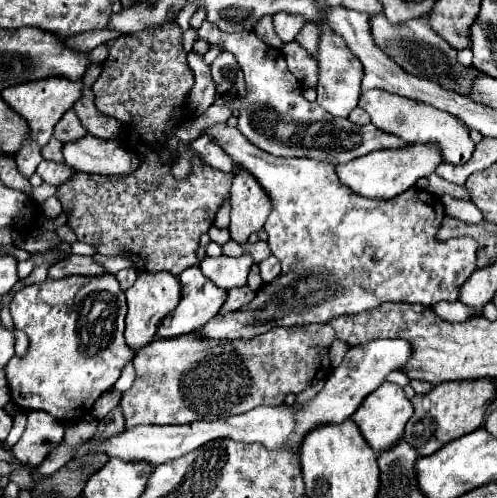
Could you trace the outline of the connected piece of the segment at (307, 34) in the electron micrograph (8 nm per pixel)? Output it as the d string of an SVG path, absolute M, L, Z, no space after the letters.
M307 23L305 27L303 27L303 31L295 37L295 41L303 47L303 49L307 49L313 57L317 55L317 43L319 43L319 31L317 31L317 27L313 25L313 23Z

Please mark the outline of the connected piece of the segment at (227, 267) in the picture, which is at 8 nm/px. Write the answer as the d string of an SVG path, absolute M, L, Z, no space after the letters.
M243 253L241 257L205 257L201 261L201 271L207 279L211 279L217 287L233 289L247 285L247 275L253 267L251 255Z

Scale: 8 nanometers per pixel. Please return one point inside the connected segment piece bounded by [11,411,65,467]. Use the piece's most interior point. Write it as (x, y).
(43, 432)

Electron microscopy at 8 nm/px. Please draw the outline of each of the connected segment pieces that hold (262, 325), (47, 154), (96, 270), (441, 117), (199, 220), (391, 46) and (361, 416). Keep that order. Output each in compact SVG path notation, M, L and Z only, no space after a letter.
M217 123L213 127L209 127L205 131L205 135L209 135L233 161L233 165L237 167L243 167L245 171L249 171L257 183L265 189L265 193L271 197L271 203L273 203L273 211L271 215L267 217L265 221L265 231L269 235L269 247L273 251L275 257L281 259L281 275L277 279L273 279L271 283L263 285L259 289L259 293L255 295L255 299L241 307L239 311L233 311L233 313L227 313L227 315L217 315L215 319L211 319L209 323L205 323L203 327L199 327L195 331L195 335L199 337L207 337L207 339L219 339L219 341L235 341L235 339L253 339L255 335L261 335L261 333L267 333L271 327L279 325L279 327L301 327L301 325L309 325L309 323L329 323L331 319L339 317L339 315L353 315L353 313L361 313L361 311L367 311L367 309L375 309L377 305L385 303L385 301L403 301L403 303L419 303L419 305L425 305L425 307L431 307L439 301L459 301L459 287L471 277L471 273L477 269L477 243L475 239L471 237L457 237L457 239L449 239L449 241L437 241L437 232L441 227L441 213L445 213L445 207L441 203L439 197L433 197L431 193L427 193L425 189L419 189L419 187L411 187L407 189L405 193L393 197L393 199L367 199L367 197L361 197L361 195L355 195L349 187L345 187L341 183L341 179L337 179L335 175L335 167L331 163L323 163L323 161L313 161L313 159L283 159L283 157L275 157L259 147L255 147L237 127L229 127L227 123Z
M55 137L47 143L47 147L43 147L43 159L49 159L49 161L63 161L63 143L59 143Z
M69 255L49 269L51 279L61 279L61 277L69 277L69 275L101 277L101 275L107 275L107 269L103 265L99 265L93 257L83 257L83 255Z
M367 91L367 95L361 97L359 107L369 113L371 123L377 129L397 135L397 137L405 139L407 143L431 143L431 141L439 143L441 151L443 151L443 159L447 163L463 165L471 159L471 155L475 151L475 143L469 137L469 129L463 127L463 123L459 123L459 119L455 119L451 113L439 111L427 103L395 97L387 91Z
M177 21L161 23L159 27L147 27L147 31L139 31L139 33L135 33L135 35L121 35L119 39L109 41L107 45L109 45L109 57L107 57L107 61L105 61L105 65L103 65L103 69L101 69L99 79L93 83L95 105L97 105L97 109L99 109L103 115L115 117L117 121L121 121L123 125L127 125L127 129L129 129L129 141L127 141L127 143L129 143L129 147L133 147L133 151L139 153L139 157L141 157L143 161L141 161L141 167L139 167L135 173L131 173L131 175L85 175L85 173L75 173L67 183L63 183L63 185L59 187L57 199L63 203L63 211L69 213L69 221L67 221L67 223L73 227L77 239L79 239L79 241L85 241L85 243L89 243L89 245L93 245L93 247L97 247L97 251L99 251L101 255L121 257L121 255L125 255L125 253L135 253L135 255L147 259L147 261L145 261L145 269L147 269L147 271L151 271L151 273L167 271L167 273L171 273L171 275L179 275L179 273L185 271L187 267L199 265L199 257L197 257L199 237L209 231L209 227L211 227L213 221L215 221L215 215L217 215L219 207L221 207L223 201L229 197L229 187L231 187L231 181L233 181L233 173L223 173L223 171L211 169L211 167L203 165L197 157L193 159L193 173L191 173L185 181L175 179L173 173L171 173L171 165L181 157L181 153L187 149L187 145L179 147L177 153L171 153L169 147L167 147L167 141L169 141L169 137L171 137L171 129L179 123L179 119L181 119L183 113L185 113L187 95L189 95L189 91L191 91L191 87L193 87L193 83L195 83L193 71L189 69L189 65L187 65L187 61L185 61L187 57L183 55L183 49L181 49L181 27L177 25Z
M377 13L371 17L371 35L373 35L375 45L391 61L399 63L399 67L403 67L407 73L419 75L425 79L435 79L445 89L457 91L461 95L469 95L469 91L473 87L473 79L477 77L477 71L457 63L457 59L455 59L457 51L431 29L431 25L425 17L411 19L407 23L389 23L383 13Z
M387 381L387 383L379 385L371 395L367 395L367 399L361 403L359 411L355 411L355 415L351 419L357 423L361 435L371 445L371 449L375 449L379 453L379 451L391 449L403 437L405 423L409 421L411 415L413 415L413 405L405 397L403 389L399 385Z

